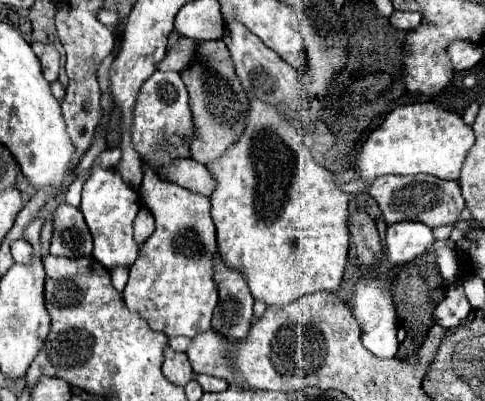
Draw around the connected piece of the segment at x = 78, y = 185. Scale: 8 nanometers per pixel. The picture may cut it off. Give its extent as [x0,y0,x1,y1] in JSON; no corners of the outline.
[65,170,91,208]

